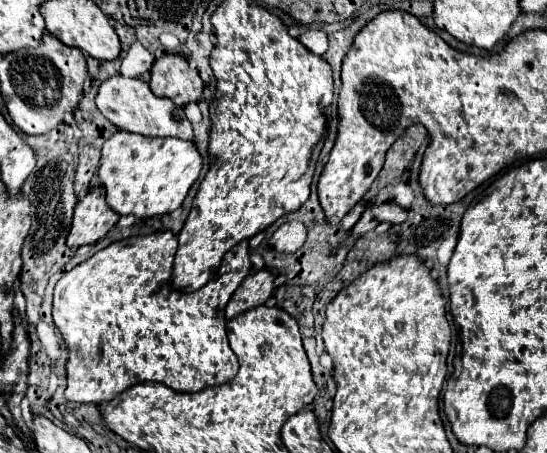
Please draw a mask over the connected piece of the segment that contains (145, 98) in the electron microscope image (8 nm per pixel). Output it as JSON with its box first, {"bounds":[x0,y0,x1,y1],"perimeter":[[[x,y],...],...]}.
{"bounds":[95,74,193,140],"perimeter":[[[121,74],[107,78],[99,86],[95,102],[97,102],[97,108],[101,110],[101,114],[107,120],[111,120],[119,130],[137,132],[137,134],[143,134],[143,136],[153,136],[153,138],[155,136],[157,138],[175,136],[175,138],[183,138],[183,140],[193,138],[193,128],[191,128],[191,122],[185,118],[183,108],[169,102],[169,98],[155,96],[151,92],[149,84],[139,80],[139,78],[125,78]]]}

